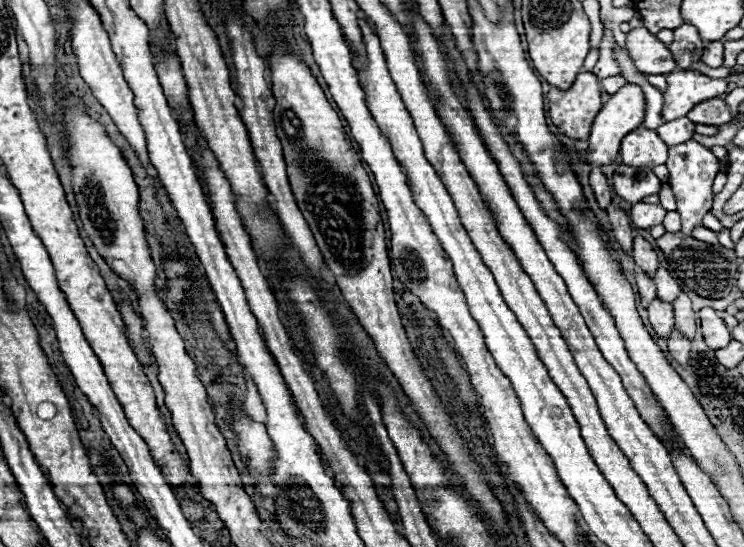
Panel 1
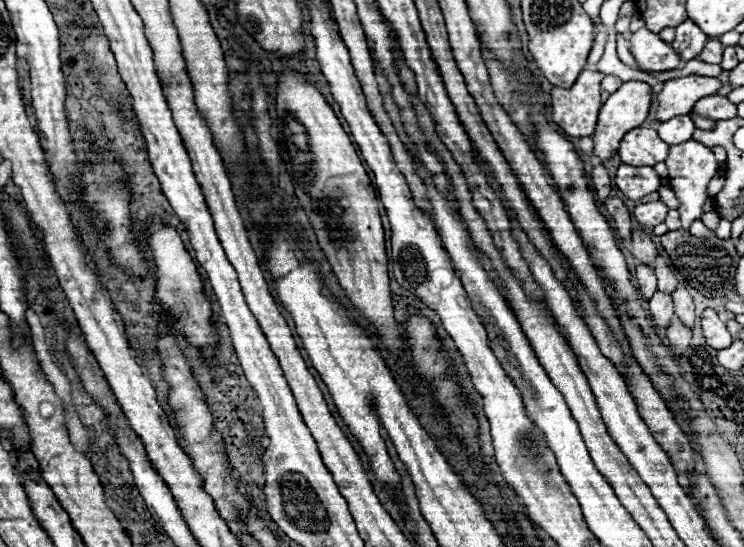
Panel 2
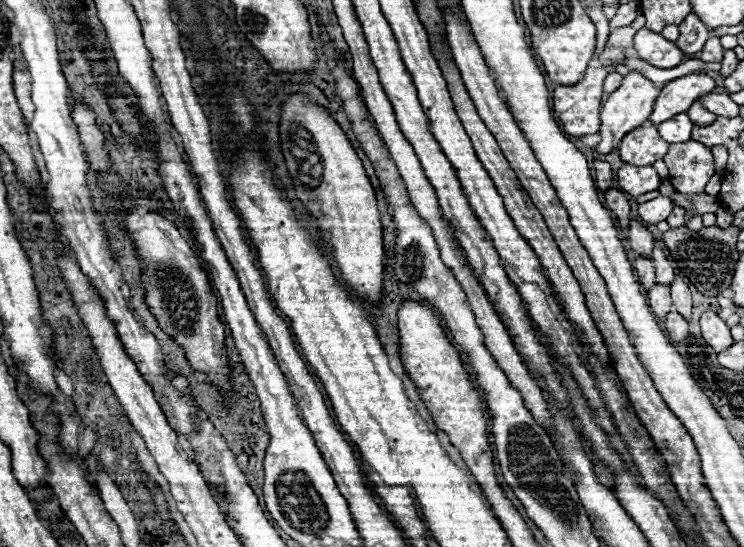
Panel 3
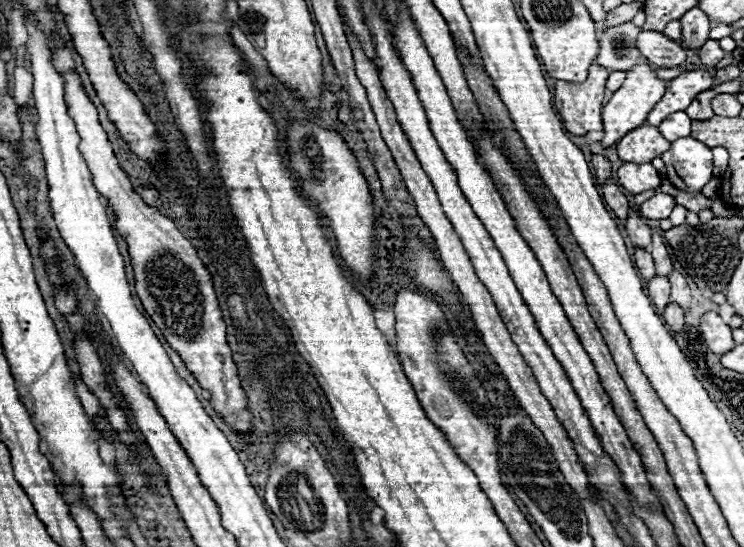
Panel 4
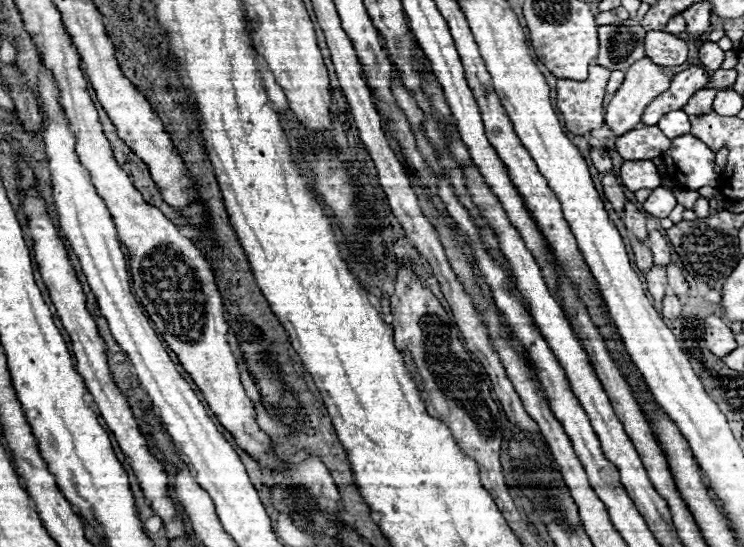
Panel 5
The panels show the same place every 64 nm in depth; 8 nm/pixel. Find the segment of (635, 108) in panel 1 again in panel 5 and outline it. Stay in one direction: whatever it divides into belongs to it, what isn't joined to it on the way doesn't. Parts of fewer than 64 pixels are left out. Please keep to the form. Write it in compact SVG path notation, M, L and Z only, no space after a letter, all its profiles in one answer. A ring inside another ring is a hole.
M642 58L638 62L632 64L632 68L628 68L626 72L626 80L622 82L622 86L618 88L618 92L614 94L614 98L610 100L610 104L606 106L606 114L604 114L604 122L610 126L614 138L622 136L624 132L636 128L642 120L642 114L644 114L644 108L660 94L664 94L668 90L668 84L670 84L670 76L668 76L668 70L662 68L662 66L656 66L650 58Z

